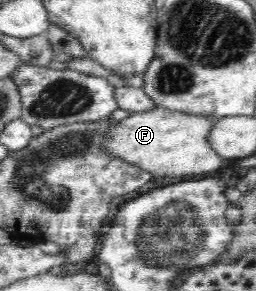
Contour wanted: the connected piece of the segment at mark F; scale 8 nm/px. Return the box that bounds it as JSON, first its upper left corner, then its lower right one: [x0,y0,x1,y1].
[107,106,225,176]

